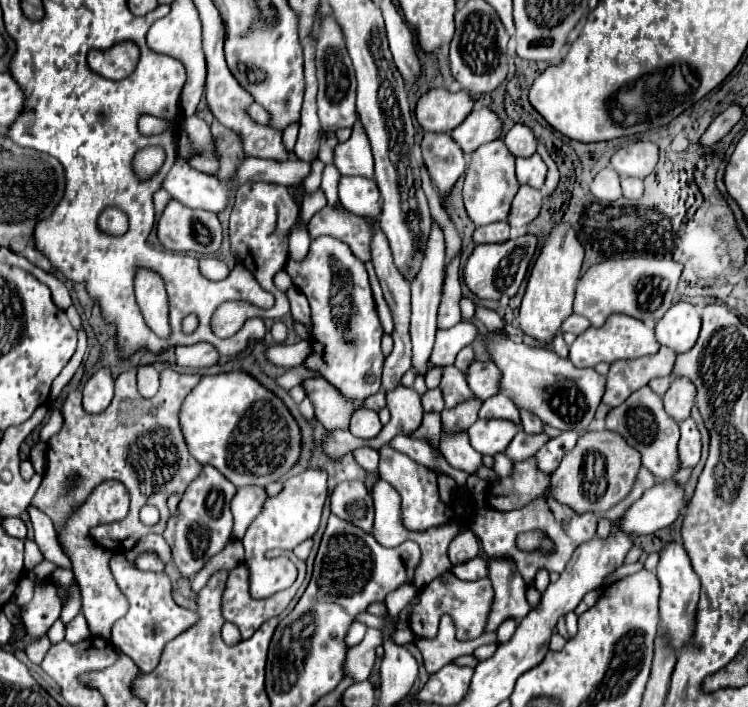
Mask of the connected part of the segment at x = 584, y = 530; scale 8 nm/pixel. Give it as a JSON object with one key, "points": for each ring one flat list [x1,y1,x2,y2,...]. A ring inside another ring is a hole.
{"points":[[550,490,538,498,538,502,530,502,528,506,520,508,520,510,508,510,508,512,498,512,486,506,475,512,472,512,470,517,470,530,474,530,474,534,480,538,484,552,492,558,492,556,510,556,516,564,518,570,522,572,526,584,530,584,536,576,536,572,540,568,548,568,550,572,562,572,566,568,566,564,570,562,574,550,588,542,590,538,596,536,598,518,596,514,574,514,574,510,566,508,566,506,558,506,558,502,552,500],[530,530,542,530,554,544,554,552,524,552,518,548,516,538,522,532,530,532]]}

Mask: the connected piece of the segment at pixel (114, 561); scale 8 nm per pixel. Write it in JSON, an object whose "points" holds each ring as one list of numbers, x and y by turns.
{"points":[[114,554,110,558,110,570,114,574,118,588,126,594,126,598,130,602,128,614,112,626,110,640,122,652,126,652,142,672,152,672,160,662,164,646,172,638,176,638,178,634,182,634,190,626,194,626,198,622,198,614,192,612,192,610,180,608,172,600,172,594,170,594,172,584,170,584,170,578,164,572,142,572,136,566,132,566,120,554]]}

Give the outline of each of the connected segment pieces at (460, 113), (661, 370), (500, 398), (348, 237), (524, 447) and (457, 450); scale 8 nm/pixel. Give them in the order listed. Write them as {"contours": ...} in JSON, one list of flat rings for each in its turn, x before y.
{"contours":[[[434,88,430,92,426,92,418,104,416,104,416,118,420,122,420,126,426,132,452,132,456,126,462,124,462,120,468,118,468,114,474,108,474,98,460,90,460,92,450,92,446,88]],[[660,348,658,354,650,358,638,358,634,362,614,362,606,376,606,390,602,404,614,408,622,404,632,392,646,386,648,380,656,376,670,376,676,352]],[[496,394,496,396,490,396,488,400,484,400,478,416,480,418,488,418,488,420,490,418,510,420,510,422,520,426,520,412,514,406,514,402,510,402,510,398,506,398,504,394]],[[340,204,326,206,312,216,310,238,318,238,324,234,346,242,358,260,362,260,362,262,372,260,370,244,372,244,374,226,368,224,364,218,350,214,344,206,340,206]],[[520,430,512,442,508,444,508,448,504,450,504,454,512,460,512,462,524,462,528,458,532,458,544,444,548,442,546,434,526,434,524,430]],[[442,432,442,440,440,440,440,452,444,454,446,462,456,468,462,470,470,476,474,476,482,466,482,454,478,454,476,450,472,450,470,442,466,442,466,432,462,434,454,434,448,436]]]}

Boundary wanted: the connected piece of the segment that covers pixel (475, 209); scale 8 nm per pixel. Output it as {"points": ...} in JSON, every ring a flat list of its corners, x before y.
{"points":[[494,140,472,152,472,158,470,158,470,164,466,170,462,196,464,196,466,212,476,226,506,220,512,198,518,192,518,188,520,188,520,184,514,174,514,154,506,148,506,144,502,140]]}

